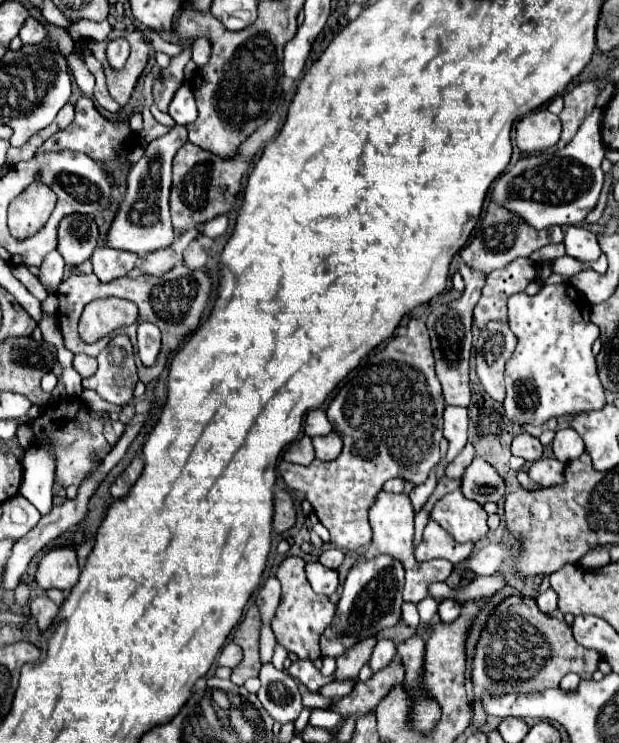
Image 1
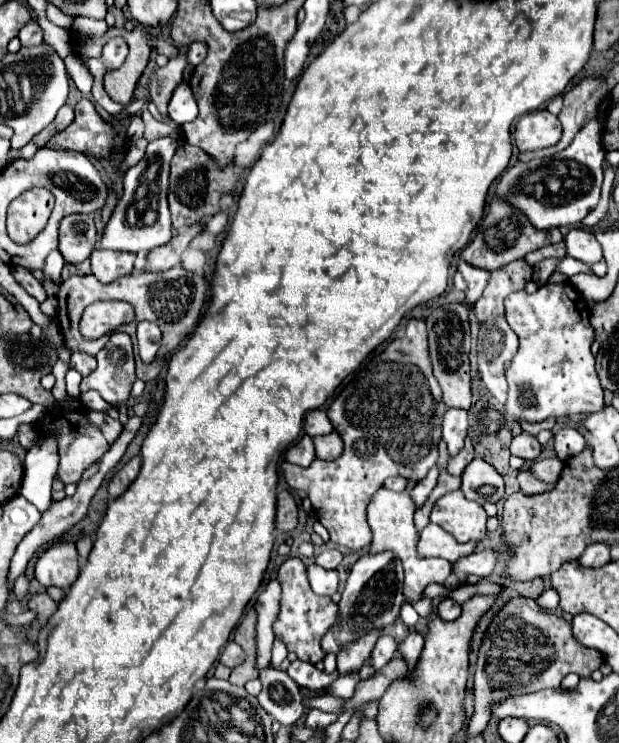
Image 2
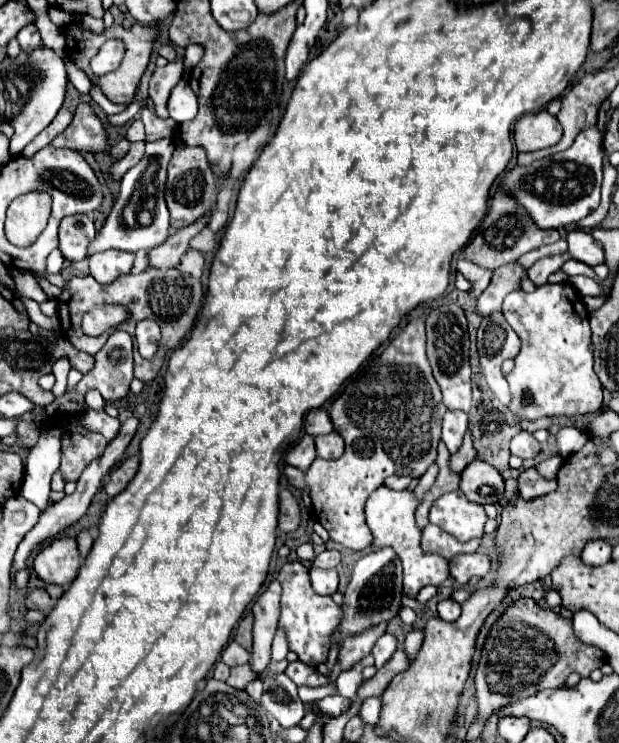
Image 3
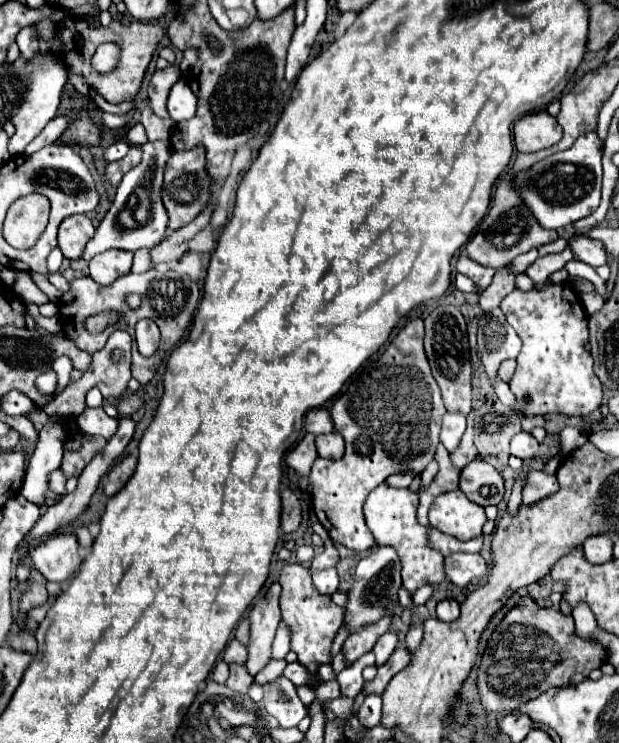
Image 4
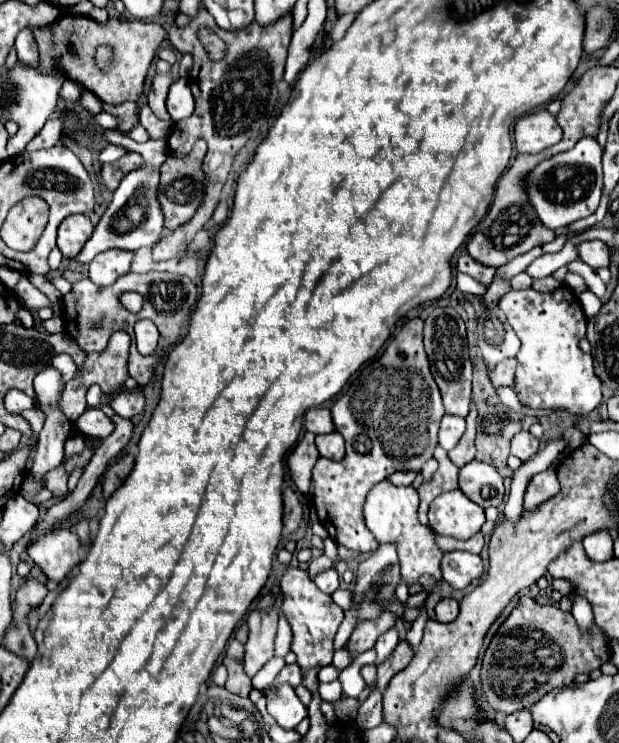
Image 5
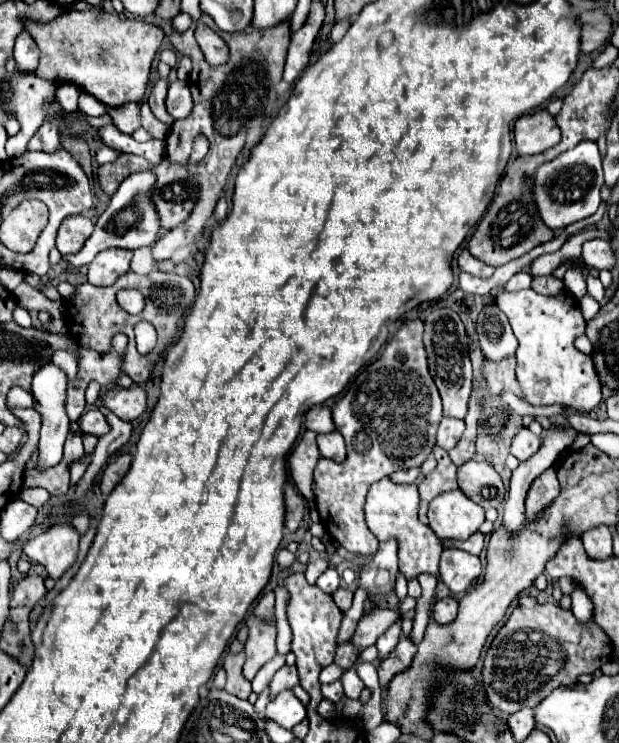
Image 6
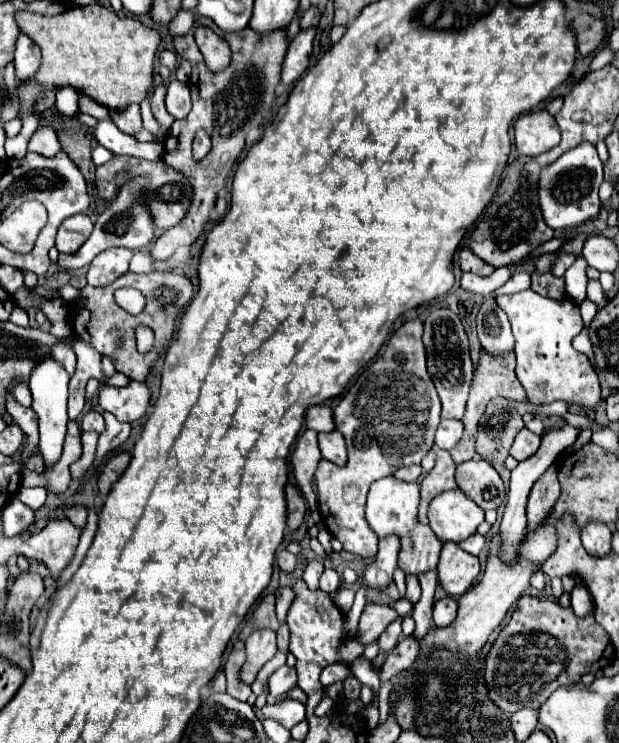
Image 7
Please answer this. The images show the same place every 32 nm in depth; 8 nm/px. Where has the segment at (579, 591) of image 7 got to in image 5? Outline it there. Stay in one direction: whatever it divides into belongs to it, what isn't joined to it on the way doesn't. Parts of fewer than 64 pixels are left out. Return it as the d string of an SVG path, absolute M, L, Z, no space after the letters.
M578 598L576 602L574 602L574 606L572 606L572 616L576 618L576 624L578 624L578 628L580 630L590 630L592 626L594 626L594 616L592 616L592 608L590 608L590 604L586 602L586 600L582 600L582 598Z

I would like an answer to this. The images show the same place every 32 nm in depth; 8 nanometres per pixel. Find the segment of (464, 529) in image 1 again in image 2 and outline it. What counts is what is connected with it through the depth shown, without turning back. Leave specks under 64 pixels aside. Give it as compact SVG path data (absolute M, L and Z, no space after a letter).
M454 490L434 504L430 520L450 532L458 542L478 542L486 536L488 514L480 504L466 500L460 490Z

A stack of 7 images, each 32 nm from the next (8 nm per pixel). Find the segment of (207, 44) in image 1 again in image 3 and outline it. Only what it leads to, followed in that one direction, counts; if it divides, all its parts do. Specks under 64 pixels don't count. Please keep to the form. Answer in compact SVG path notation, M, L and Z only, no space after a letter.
M190 44L190 46L186 48L186 54L184 54L184 64L186 64L186 68L196 66L196 64L202 60L202 56L204 56L204 48L202 48L200 44Z

